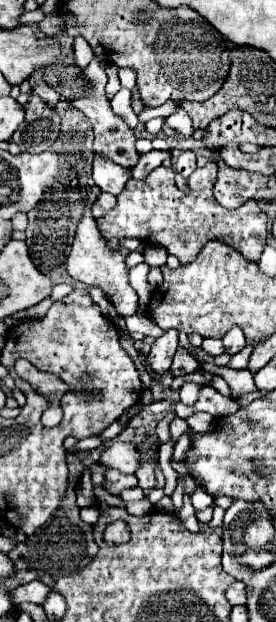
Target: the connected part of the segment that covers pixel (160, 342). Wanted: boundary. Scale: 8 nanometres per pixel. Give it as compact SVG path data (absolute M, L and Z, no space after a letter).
M167 330L161 338L157 338L157 342L153 344L151 354L147 358L151 370L157 374L165 374L173 362L173 354L175 354L177 346L179 346L177 330Z

